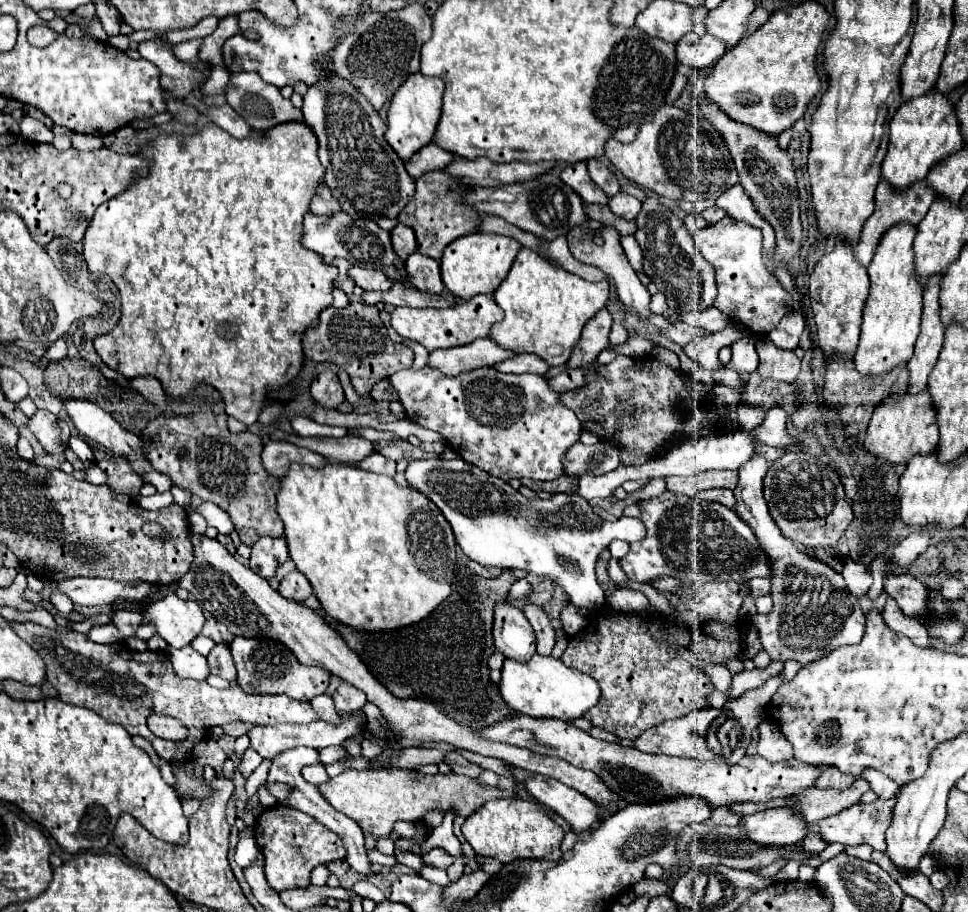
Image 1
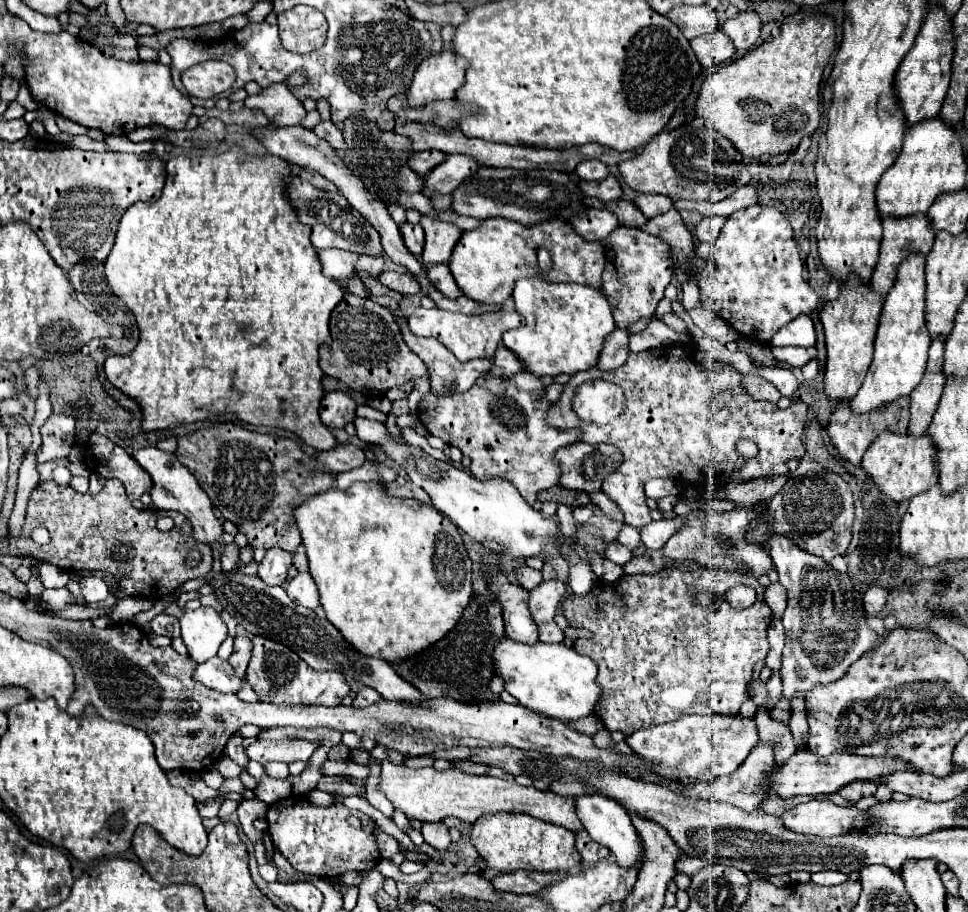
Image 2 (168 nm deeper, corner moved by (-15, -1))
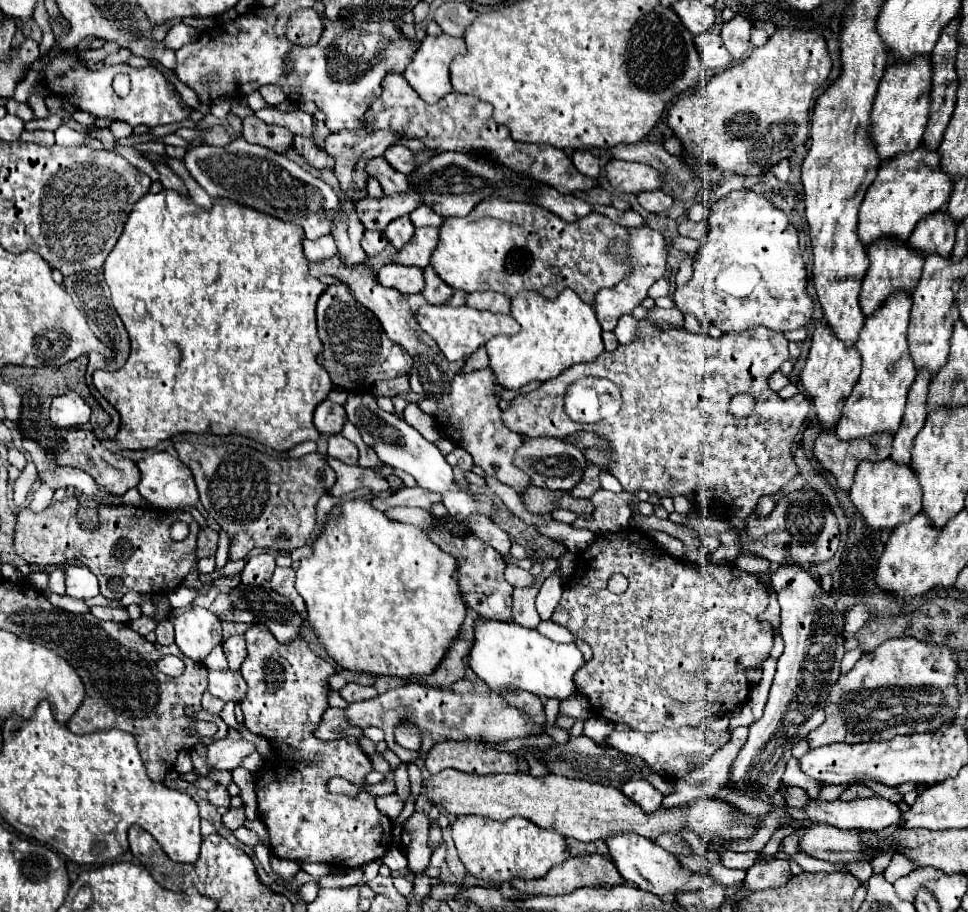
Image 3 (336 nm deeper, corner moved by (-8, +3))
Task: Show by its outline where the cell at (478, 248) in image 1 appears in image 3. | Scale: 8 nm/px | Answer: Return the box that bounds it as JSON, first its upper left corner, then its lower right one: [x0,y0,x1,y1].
[431,199,629,303]

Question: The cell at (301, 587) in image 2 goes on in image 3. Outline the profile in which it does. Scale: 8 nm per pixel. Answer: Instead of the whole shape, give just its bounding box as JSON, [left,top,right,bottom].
[269,567,305,613]

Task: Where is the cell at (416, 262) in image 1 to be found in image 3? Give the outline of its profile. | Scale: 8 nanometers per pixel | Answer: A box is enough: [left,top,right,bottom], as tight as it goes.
[421,265,453,305]

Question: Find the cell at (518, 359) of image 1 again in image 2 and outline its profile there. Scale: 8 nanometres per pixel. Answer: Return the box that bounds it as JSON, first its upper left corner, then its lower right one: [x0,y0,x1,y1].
[490,345,526,377]

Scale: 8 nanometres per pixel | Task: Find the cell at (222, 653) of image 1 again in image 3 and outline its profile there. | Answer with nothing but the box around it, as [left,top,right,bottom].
[223,635,247,671]

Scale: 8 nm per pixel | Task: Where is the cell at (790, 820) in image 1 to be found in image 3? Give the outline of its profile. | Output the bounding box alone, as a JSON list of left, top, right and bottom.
[807,799,901,831]

